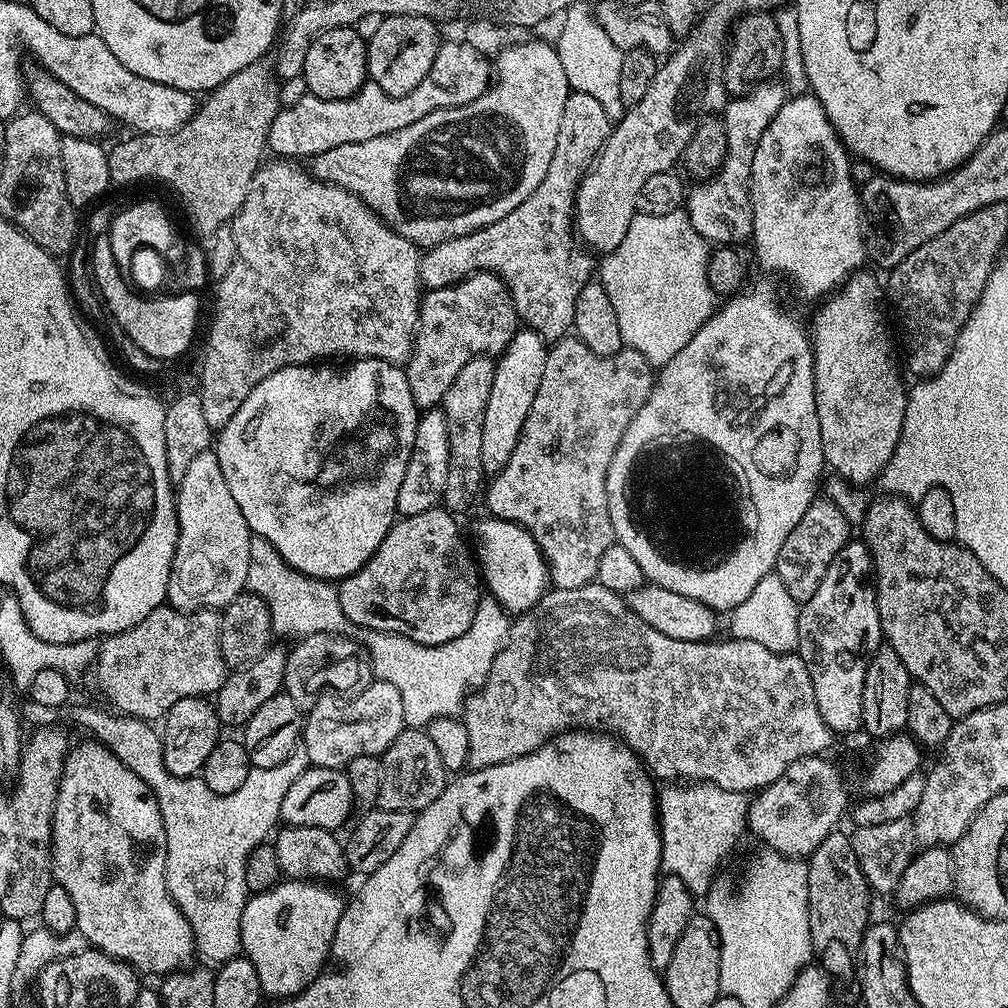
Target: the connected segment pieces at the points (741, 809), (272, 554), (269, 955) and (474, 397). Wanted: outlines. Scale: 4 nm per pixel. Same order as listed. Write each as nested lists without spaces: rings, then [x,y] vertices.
[[[692,782],[687,786],[664,786],[658,792],[658,819],[660,821],[660,845],[662,852],[660,854],[660,867],[667,875],[677,876],[682,878],[682,882],[691,890],[693,897],[704,898],[707,897],[709,888],[714,883],[716,870],[719,868],[720,863],[728,856],[728,851],[735,846],[740,840],[740,835],[745,835],[748,826],[748,806],[750,800],[745,793],[742,792],[723,792],[717,784],[706,784],[703,782]]]
[[[253,536],[250,542],[250,570],[246,573],[246,582],[248,583],[247,591],[262,598],[262,602],[266,602],[270,610],[272,631],[277,637],[303,638],[314,634],[330,634],[331,636],[347,636],[349,640],[355,640],[368,654],[373,677],[382,682],[390,682],[390,686],[398,690],[398,695],[402,698],[404,722],[409,728],[427,729],[428,723],[434,718],[459,717],[463,713],[465,700],[484,683],[484,679],[490,674],[490,666],[503,648],[510,627],[509,613],[505,612],[496,600],[484,598],[481,599],[478,610],[474,614],[474,622],[470,622],[470,630],[438,646],[419,644],[393,632],[359,628],[354,622],[350,622],[350,618],[346,618],[346,614],[342,614],[342,606],[338,606],[335,583],[303,576],[298,570],[291,568],[282,558],[282,554],[278,554],[278,550],[274,550],[274,546],[270,546],[270,542],[266,542],[266,538],[261,536]]]
[[[281,879],[270,890],[249,895],[244,901],[242,910],[242,926],[240,927],[240,946],[243,955],[258,970],[258,982],[262,986],[264,996],[275,998],[291,998],[306,990],[320,973],[325,971],[328,956],[332,952],[334,930],[338,930],[338,922],[344,913],[345,897],[331,892],[331,887],[310,880]]]
[[[479,356],[466,366],[462,366],[462,371],[458,378],[454,378],[454,386],[446,390],[444,403],[442,405],[446,414],[446,438],[450,444],[450,466],[446,470],[446,486],[444,487],[443,507],[453,514],[461,514],[476,500],[476,495],[481,495],[482,483],[485,481],[486,474],[482,470],[482,418],[486,414],[486,398],[490,398],[490,386],[494,382],[494,370],[496,360],[491,356]]]

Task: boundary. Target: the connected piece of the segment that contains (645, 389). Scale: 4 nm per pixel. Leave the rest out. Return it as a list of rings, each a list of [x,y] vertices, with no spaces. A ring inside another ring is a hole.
[[[569,334],[553,343],[548,349],[546,366],[542,370],[542,382],[538,386],[538,394],[534,394],[534,403],[530,406],[530,414],[526,414],[526,422],[522,426],[522,434],[518,438],[518,446],[514,446],[514,454],[510,454],[510,462],[502,471],[495,473],[487,481],[486,496],[488,492],[488,508],[493,517],[497,520],[509,520],[527,530],[530,538],[538,546],[538,550],[544,555],[544,562],[548,565],[548,578],[552,588],[562,590],[574,590],[587,584],[593,583],[598,570],[598,561],[602,554],[614,542],[612,534],[612,523],[610,522],[610,510],[608,509],[608,499],[606,498],[606,474],[610,462],[614,458],[614,450],[626,430],[630,426],[632,416],[638,414],[638,410],[646,402],[646,398],[652,393],[654,383],[653,365],[642,358],[633,348],[623,347],[618,354],[613,356],[599,356],[594,354],[594,350],[587,348],[584,343],[577,340],[575,335]]]

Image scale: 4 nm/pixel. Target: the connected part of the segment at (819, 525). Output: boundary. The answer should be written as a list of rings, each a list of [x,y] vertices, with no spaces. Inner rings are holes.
[[[813,500],[806,514],[802,514],[798,526],[790,530],[790,538],[782,542],[782,550],[778,550],[774,571],[778,578],[782,578],[790,598],[794,598],[799,605],[814,598],[814,590],[822,586],[822,578],[826,578],[826,570],[830,570],[834,554],[838,554],[838,550],[842,550],[842,546],[846,546],[849,539],[848,520],[844,517],[843,510],[832,500]]]

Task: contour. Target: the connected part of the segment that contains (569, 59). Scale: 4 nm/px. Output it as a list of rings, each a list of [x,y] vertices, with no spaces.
[[[580,2],[573,3],[572,7],[563,13],[562,19],[564,21],[560,24],[560,33],[557,34],[556,40],[554,39],[554,47],[558,58],[562,58],[562,70],[566,70],[569,89],[573,92],[590,94],[590,98],[596,99],[601,104],[602,110],[606,110],[609,121],[619,120],[626,111],[626,105],[622,102],[622,93],[618,90],[618,77],[622,74],[624,53],[618,46],[614,46],[614,42],[610,42],[606,30],[598,26],[595,11],[591,7],[587,8]]]

